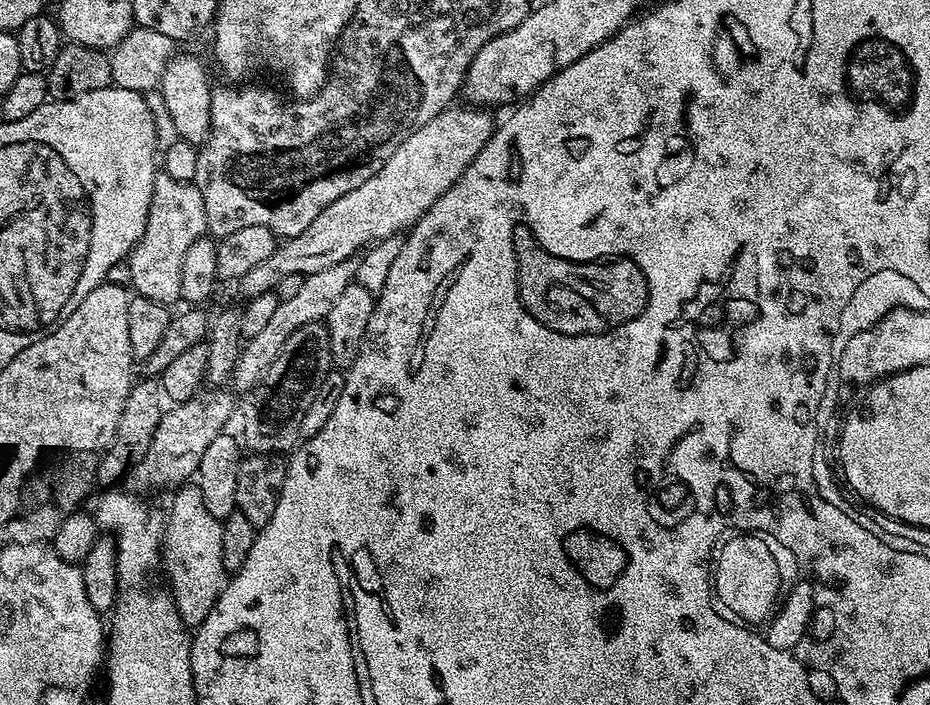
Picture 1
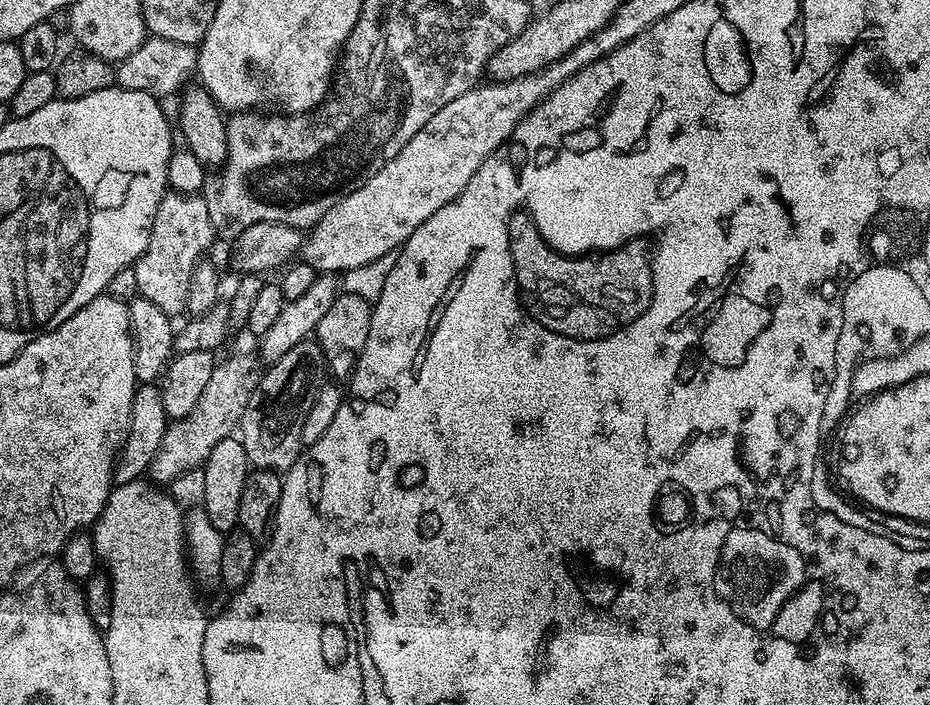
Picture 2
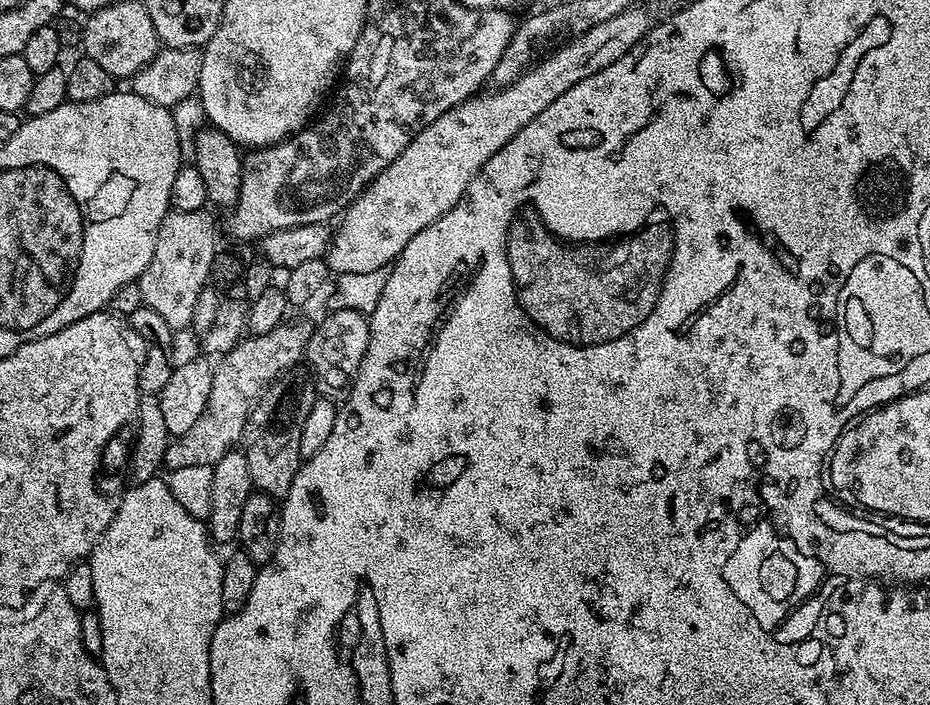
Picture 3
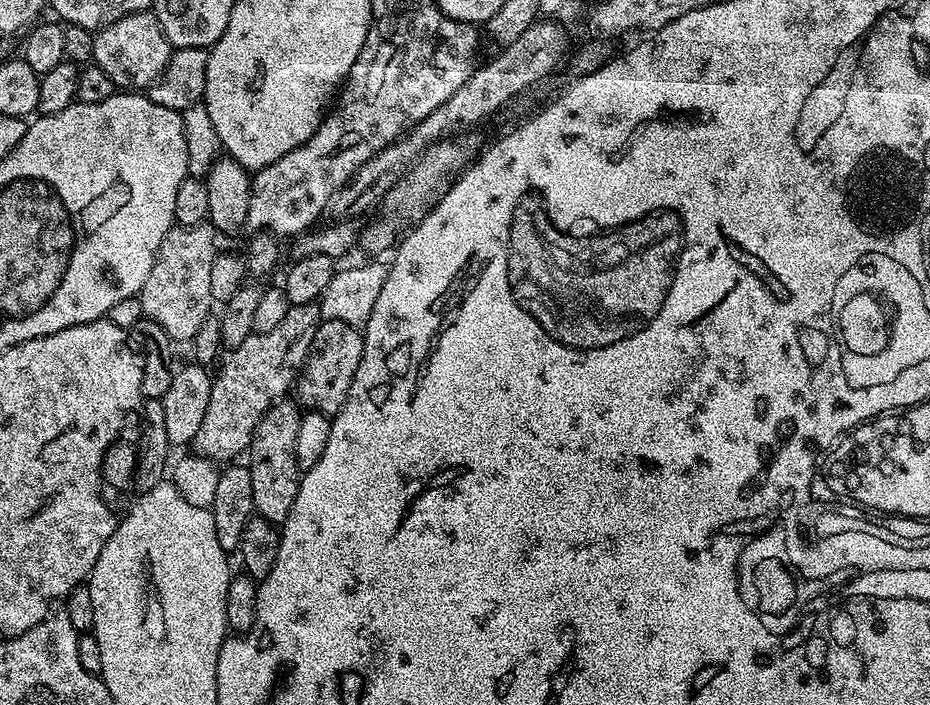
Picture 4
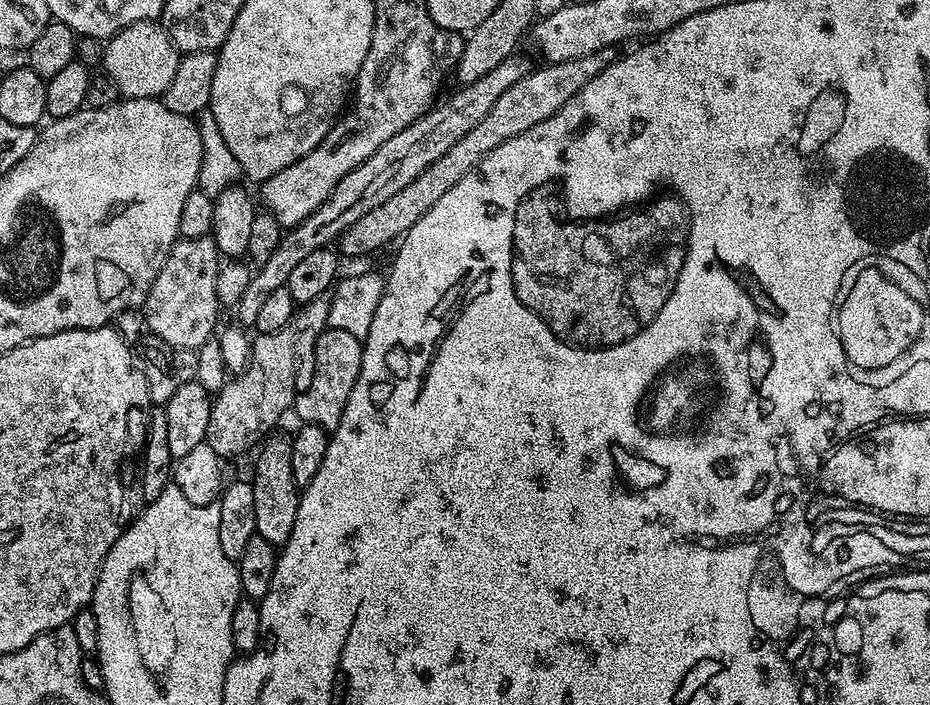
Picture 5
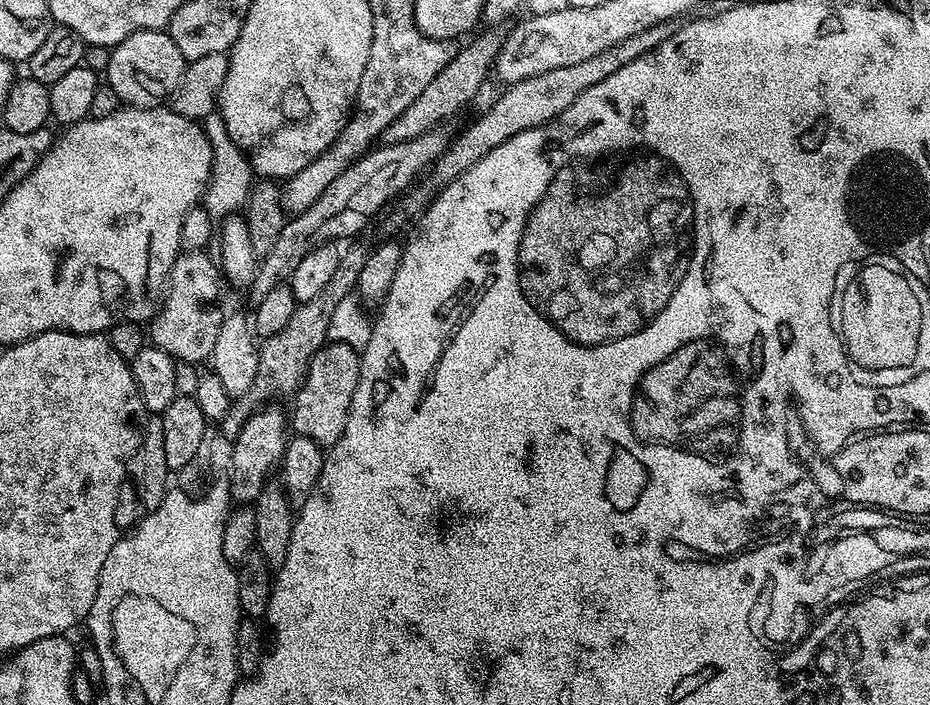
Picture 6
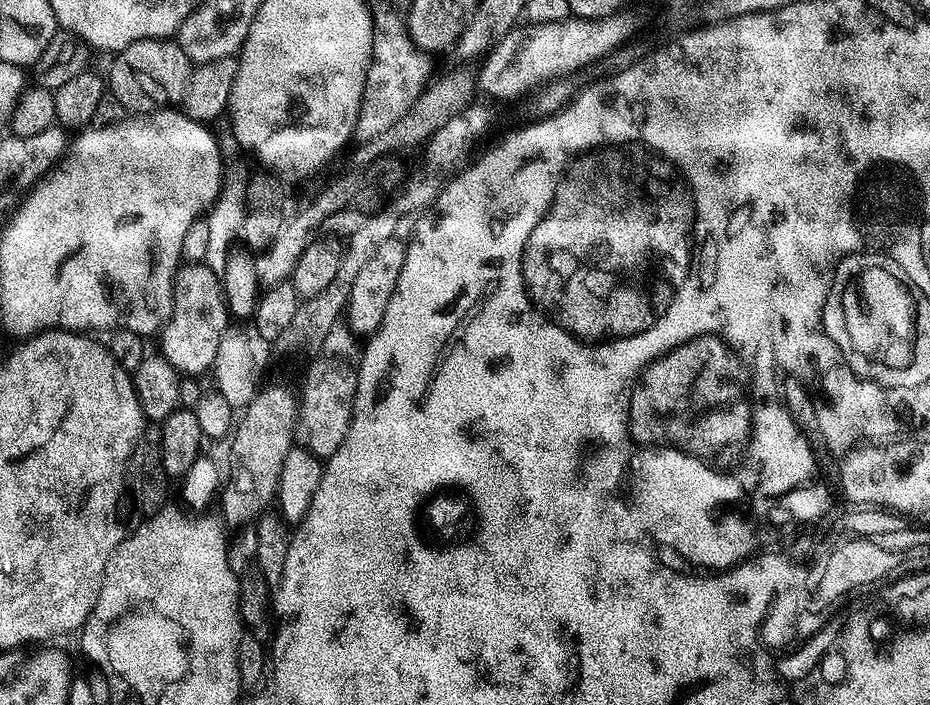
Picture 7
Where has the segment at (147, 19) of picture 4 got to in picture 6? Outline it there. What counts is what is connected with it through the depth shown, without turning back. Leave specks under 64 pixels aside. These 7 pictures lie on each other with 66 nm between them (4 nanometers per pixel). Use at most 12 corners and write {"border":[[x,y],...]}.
{"border":[[138,30],[107,53],[121,105],[155,108],[186,61],[167,31]]}

